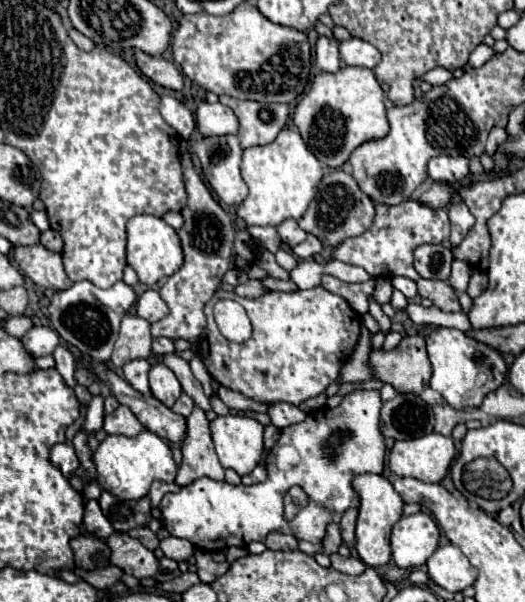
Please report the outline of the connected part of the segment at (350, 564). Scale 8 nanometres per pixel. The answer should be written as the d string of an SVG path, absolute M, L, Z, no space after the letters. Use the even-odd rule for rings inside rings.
M330 554L330 560L332 560L332 566L340 572L346 572L346 574L362 574L366 570L366 564L360 560L360 558L344 558L340 554Z

